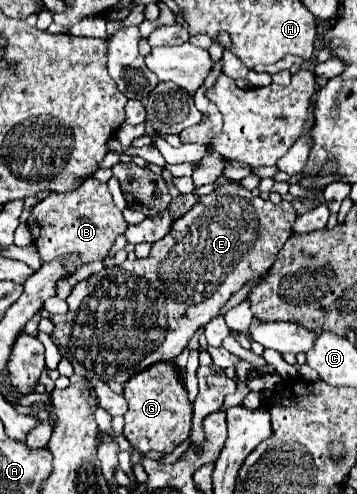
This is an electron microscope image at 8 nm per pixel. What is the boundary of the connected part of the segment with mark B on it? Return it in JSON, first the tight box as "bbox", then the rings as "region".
{"bbox":[28,177,128,265],"region":[[[88,177],[88,181],[84,181],[72,193],[54,193],[34,205],[28,217],[28,227],[42,263],[78,255],[80,263],[88,265],[102,261],[108,255],[114,239],[126,231],[128,223],[124,221],[122,211],[114,205],[108,185],[96,181],[94,177]]]}

